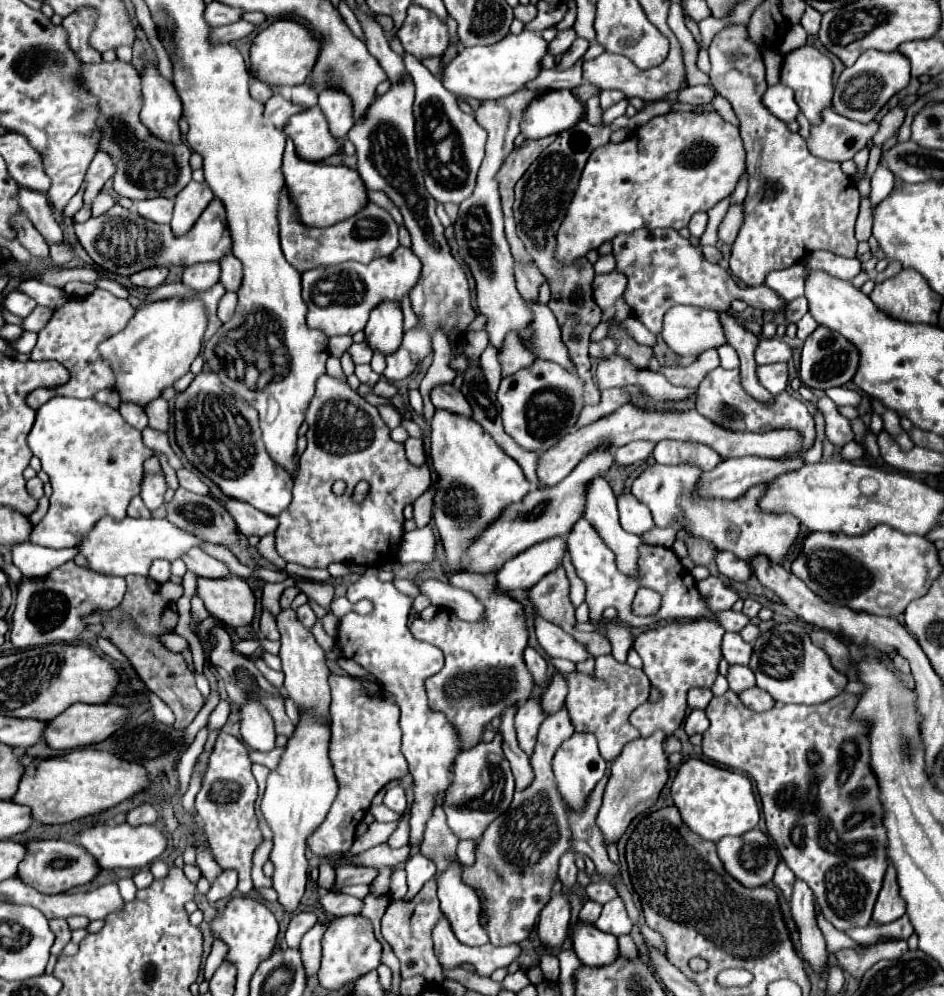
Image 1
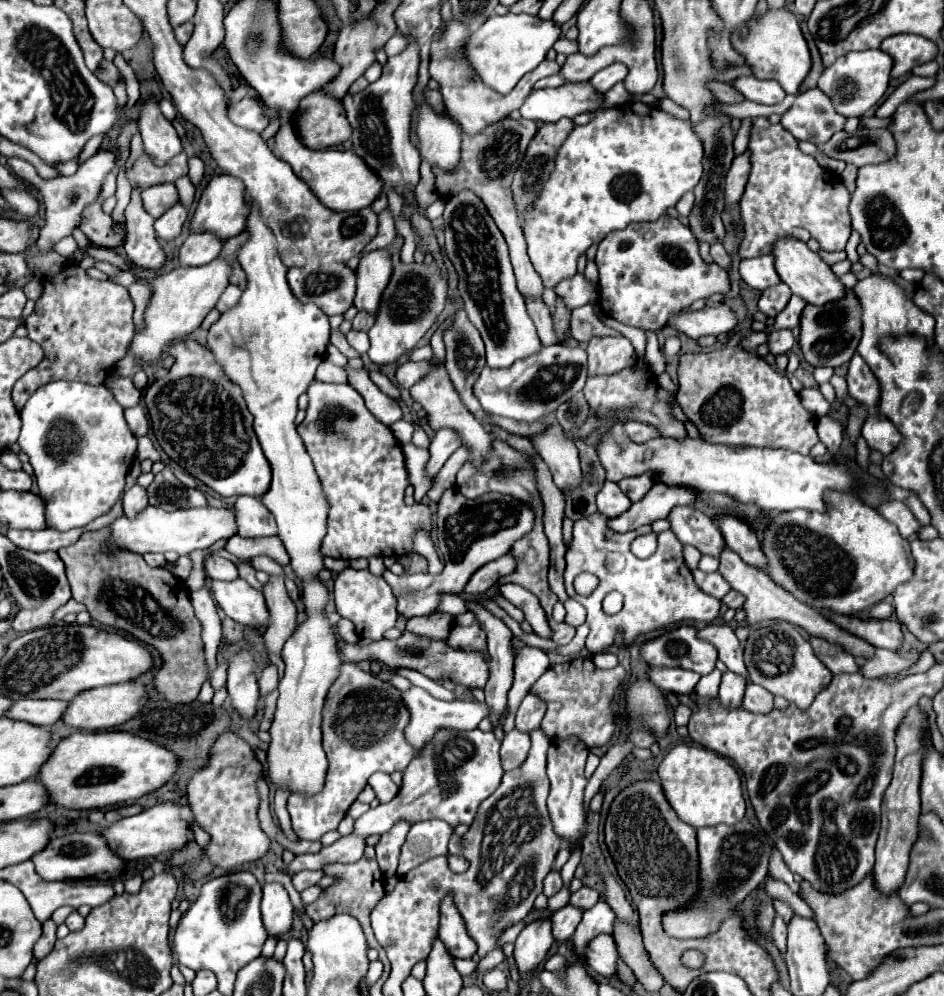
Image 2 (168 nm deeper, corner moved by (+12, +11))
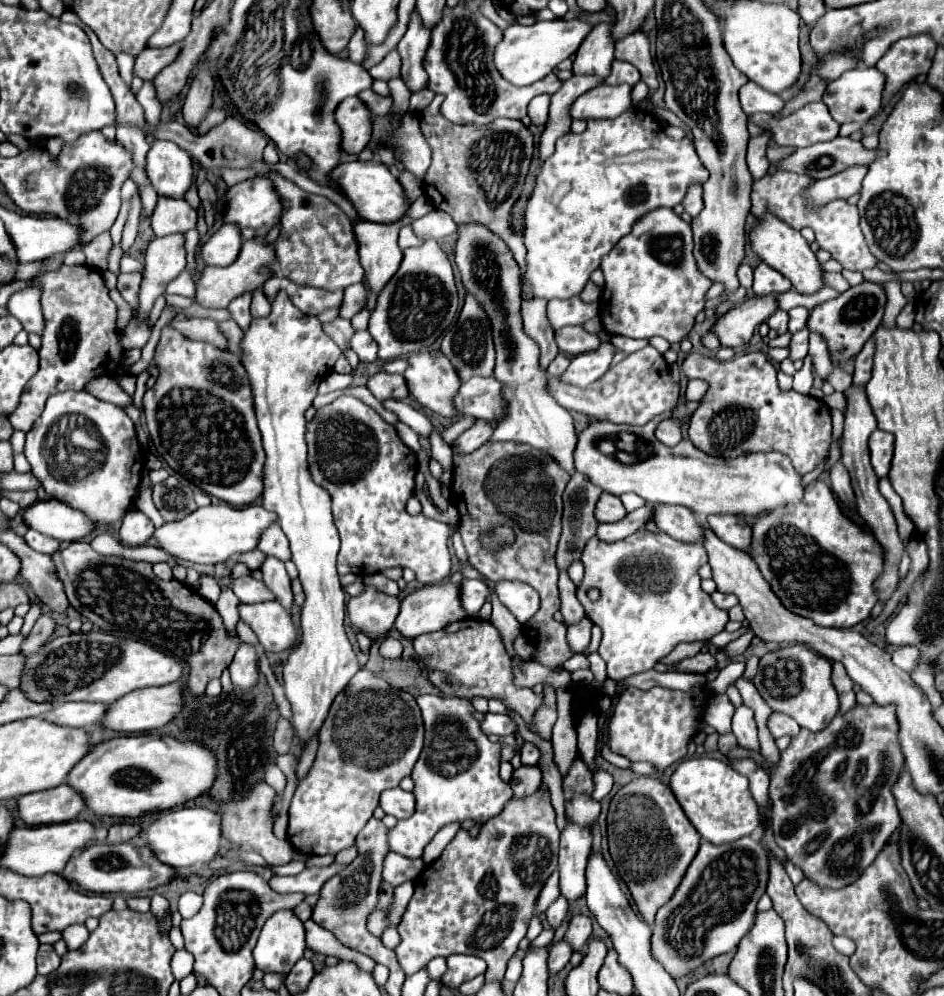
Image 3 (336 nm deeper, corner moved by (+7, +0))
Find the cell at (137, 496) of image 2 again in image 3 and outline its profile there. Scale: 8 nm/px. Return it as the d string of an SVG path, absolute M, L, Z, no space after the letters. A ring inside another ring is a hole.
M129 509L123 517L123 525L121 525L121 543L123 545L143 545L151 539L153 535L153 523L149 521L149 517L141 511L141 509Z

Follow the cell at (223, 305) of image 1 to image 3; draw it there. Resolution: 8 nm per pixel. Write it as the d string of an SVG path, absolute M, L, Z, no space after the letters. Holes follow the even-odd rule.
M245 293L245 295L237 297L237 299L233 299L233 301L229 303L229 307L227 307L227 311L231 313L231 319L233 319L241 329L249 327L249 323L252 321L251 313L249 313L249 305L251 305L251 295Z

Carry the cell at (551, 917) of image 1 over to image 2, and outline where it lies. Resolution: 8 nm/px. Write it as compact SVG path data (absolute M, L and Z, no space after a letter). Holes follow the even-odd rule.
M548 918L534 920L520 932L514 942L514 960L520 972L520 980L524 980L542 962L546 962L552 942L552 924Z

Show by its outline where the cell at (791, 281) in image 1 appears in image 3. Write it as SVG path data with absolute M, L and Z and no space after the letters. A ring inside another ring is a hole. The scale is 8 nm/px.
M759 263L755 269L755 279L753 279L753 293L763 297L771 293L785 293L791 289L791 283L773 267L767 263Z

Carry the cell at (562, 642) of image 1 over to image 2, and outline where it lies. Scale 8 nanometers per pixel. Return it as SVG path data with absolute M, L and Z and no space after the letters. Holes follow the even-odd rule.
M502 584L500 586L500 594L508 602L512 602L516 608L520 608L524 612L526 620L532 624L532 628L534 628L534 632L538 636L552 638L552 630L550 630L550 626L546 622L546 614L540 608L540 602L538 602L538 598L532 592L528 592L526 588L522 588L518 584Z

